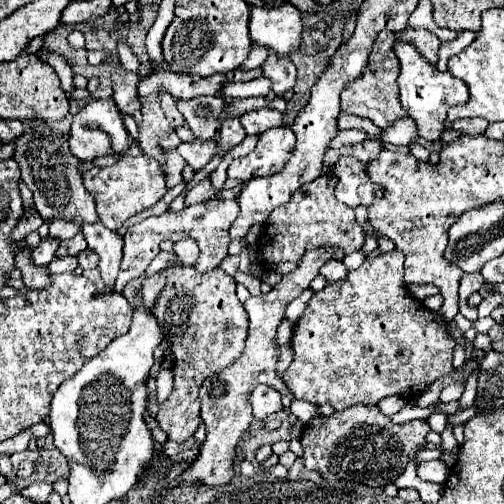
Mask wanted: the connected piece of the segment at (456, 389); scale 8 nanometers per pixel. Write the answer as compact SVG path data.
M462 383L448 384L442 392L440 392L440 402L452 402L452 400L460 400L464 392L464 385Z

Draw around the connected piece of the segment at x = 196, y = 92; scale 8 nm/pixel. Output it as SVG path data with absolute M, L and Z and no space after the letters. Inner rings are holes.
M154 70L146 80L138 82L138 96L148 96L156 90L164 90L172 94L176 100L190 100L198 96L218 96L226 74L214 74L212 78L200 78L192 74L174 74L174 72L160 72Z

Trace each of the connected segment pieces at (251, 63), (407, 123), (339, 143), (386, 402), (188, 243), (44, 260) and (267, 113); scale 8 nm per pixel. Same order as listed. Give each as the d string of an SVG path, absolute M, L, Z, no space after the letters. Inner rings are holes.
M252 46L252 52L250 52L250 56L248 56L248 60L242 64L242 70L254 70L254 68L260 68L262 64L264 64L264 60L266 60L266 50L262 48L262 46Z
M406 116L402 120L398 120L396 124L392 124L390 128L382 130L382 142L384 144L394 144L394 146L408 146L410 142L414 142L418 138L416 134L416 126L412 124L412 120Z
M342 130L332 140L332 148L342 148L342 146L356 144L356 142L364 142L366 138L368 138L366 132L360 132L360 130Z
M398 395L386 397L377 403L379 409L389 417L399 412L405 404L406 399Z
M186 238L186 240L180 240L180 242L174 242L174 252L176 252L176 256L178 256L178 260L182 264L194 266L196 260L198 260L198 246L196 246L196 242L192 238L190 240Z
M42 238L40 246L32 250L32 262L36 262L36 266L46 266L54 258L58 246L60 242L56 242L56 238Z
M262 108L262 110L256 110L256 112L246 112L242 118L240 118L244 130L248 136L254 136L254 134L262 134L264 130L270 130L270 128L278 128L282 126L282 114L276 112L276 110L270 110L270 108Z

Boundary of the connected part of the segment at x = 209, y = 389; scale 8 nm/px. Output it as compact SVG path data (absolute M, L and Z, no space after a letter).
M336 248L310 250L298 262L298 268L292 270L290 274L286 274L280 280L280 284L276 284L268 294L250 296L244 302L244 308L246 308L248 318L250 318L250 332L248 332L248 340L246 340L246 350L228 370L222 370L220 374L210 376L204 382L204 386L200 388L200 400L202 400L200 418L206 426L206 440L200 446L198 458L190 464L188 470L184 470L176 478L176 482L172 482L172 486L168 486L170 490L174 486L194 484L194 482L200 482L200 484L206 484L206 486L222 486L222 484L228 484L234 478L236 446L238 446L240 438L244 436L244 432L248 430L248 426L252 422L252 406L250 406L252 390L258 384L274 384L274 388L278 392L282 392L286 396L290 394L286 390L282 378L276 376L276 362L278 362L278 356L280 356L280 346L276 342L276 328L284 320L284 310L294 298L298 298L310 286L310 282L318 276L318 270L328 260L342 260L342 258L344 258L344 254L340 254L340 250L336 250Z

